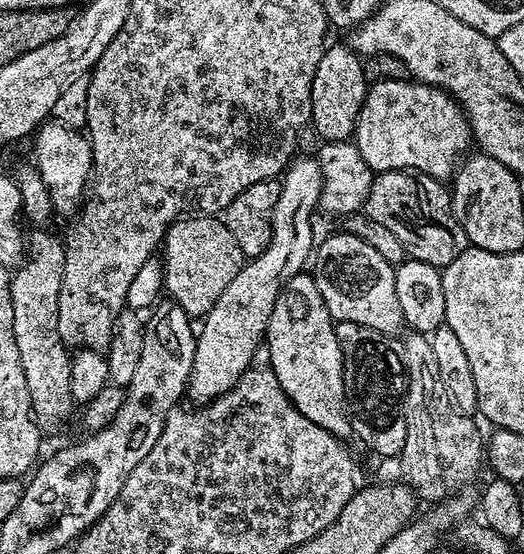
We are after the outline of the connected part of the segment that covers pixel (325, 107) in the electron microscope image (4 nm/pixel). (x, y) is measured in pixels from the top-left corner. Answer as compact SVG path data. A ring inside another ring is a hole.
M328 45L317 64L311 89L310 125L320 134L323 142L346 142L355 133L355 125L367 95L369 83L363 75L363 63L360 55L350 45Z

